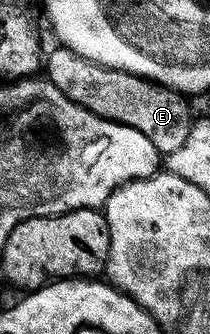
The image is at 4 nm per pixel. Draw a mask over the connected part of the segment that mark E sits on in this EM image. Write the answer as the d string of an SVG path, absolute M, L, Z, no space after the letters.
M56 48L50 53L48 50L43 61L43 73L50 83L63 91L63 95L67 95L67 99L91 111L96 117L143 131L143 135L155 143L162 155L170 155L184 146L194 118L189 117L189 105L185 102L188 100L176 89L168 89L165 85L150 81L148 77L136 77L134 73L122 69L97 65L70 49Z

